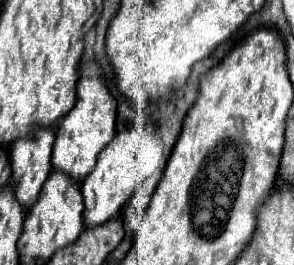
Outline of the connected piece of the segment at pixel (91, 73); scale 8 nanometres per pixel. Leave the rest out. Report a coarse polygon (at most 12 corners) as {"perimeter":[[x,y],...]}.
{"perimeter":[[93,60],[55,134],[53,170],[83,182],[115,136],[117,104]]}

